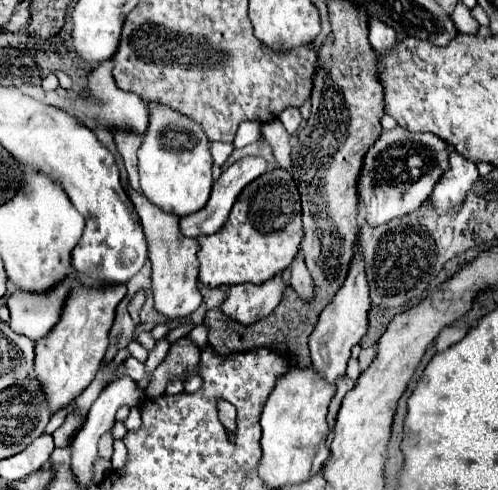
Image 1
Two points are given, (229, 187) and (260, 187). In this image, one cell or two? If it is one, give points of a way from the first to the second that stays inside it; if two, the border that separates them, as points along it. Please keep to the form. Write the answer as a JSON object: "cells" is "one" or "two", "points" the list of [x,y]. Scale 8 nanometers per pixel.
{"cells":"two","points":[[197,237],[218,232],[227,222],[233,204],[237,201],[243,188],[253,182],[255,178],[261,176],[261,174],[268,172],[270,167]]}

